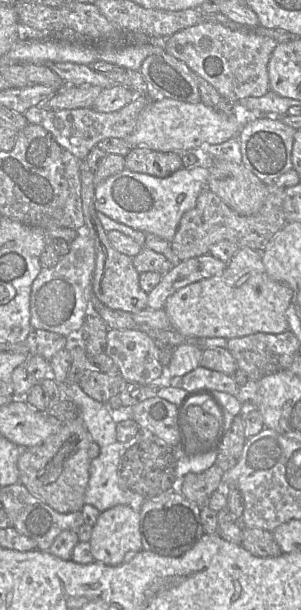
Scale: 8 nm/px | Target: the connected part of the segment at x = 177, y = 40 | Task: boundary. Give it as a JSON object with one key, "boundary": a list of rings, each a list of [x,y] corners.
{"boundary":[[[202,22],[182,29],[163,42],[163,49],[183,61],[231,102],[261,97],[270,91],[268,62],[278,42],[253,32],[231,30],[219,23]]]}

